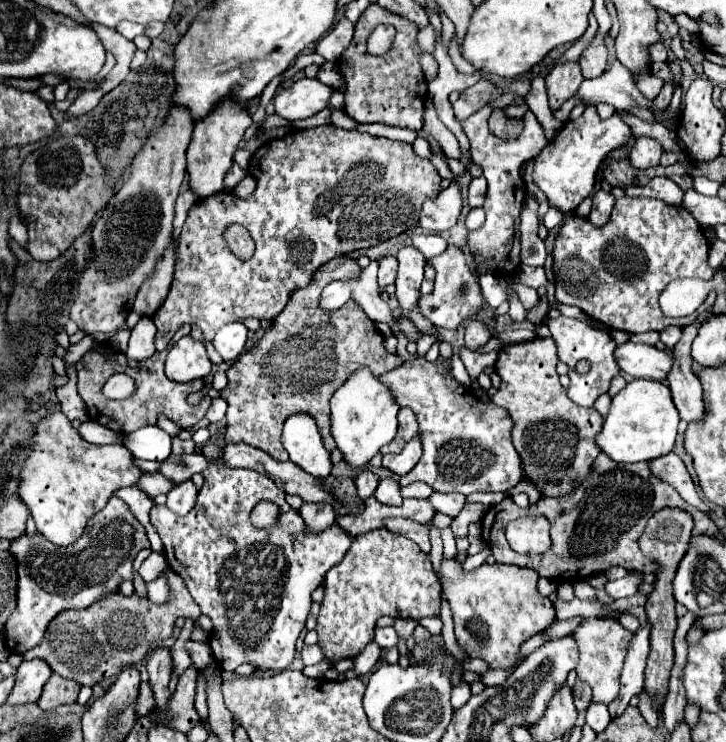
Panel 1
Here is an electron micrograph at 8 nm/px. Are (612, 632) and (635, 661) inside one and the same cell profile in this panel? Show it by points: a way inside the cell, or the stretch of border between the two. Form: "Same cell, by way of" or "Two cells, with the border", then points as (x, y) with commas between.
Two cells, with the border (608, 706), (619, 695), (624, 656), (630, 647), (632, 634)

